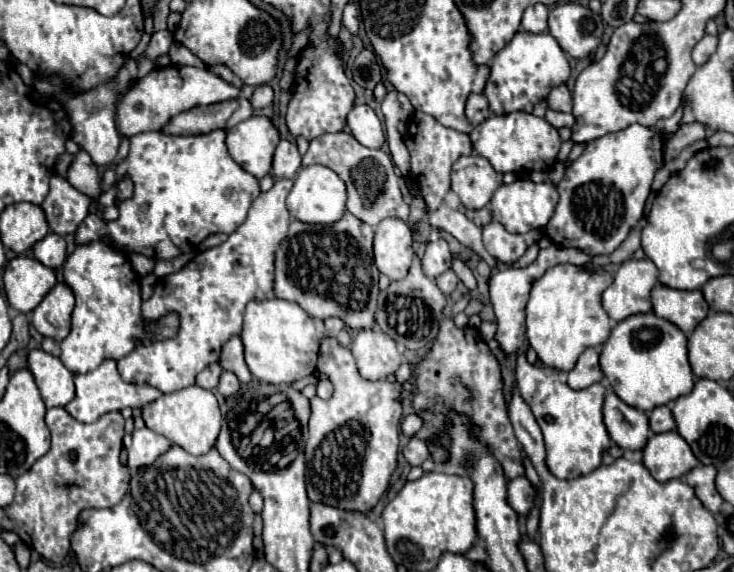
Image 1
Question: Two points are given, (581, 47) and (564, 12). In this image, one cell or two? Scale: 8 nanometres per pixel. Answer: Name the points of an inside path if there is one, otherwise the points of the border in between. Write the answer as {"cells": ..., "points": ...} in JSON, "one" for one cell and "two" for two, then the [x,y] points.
{"cells":"one","points":[[567,33]]}

